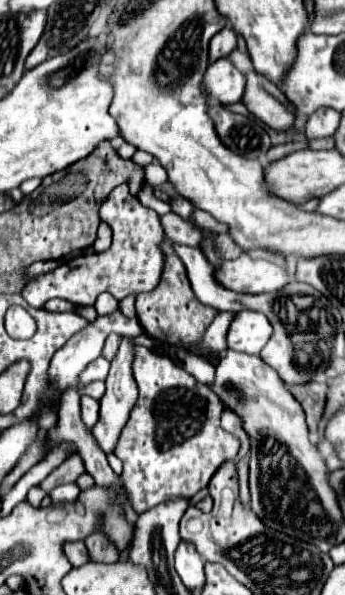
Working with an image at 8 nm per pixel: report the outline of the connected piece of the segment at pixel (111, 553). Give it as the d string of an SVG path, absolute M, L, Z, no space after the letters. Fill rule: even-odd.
M101 533L89 535L85 539L85 545L87 545L87 551L89 551L89 561L97 561L97 563L117 563L117 559L119 559L117 549Z

